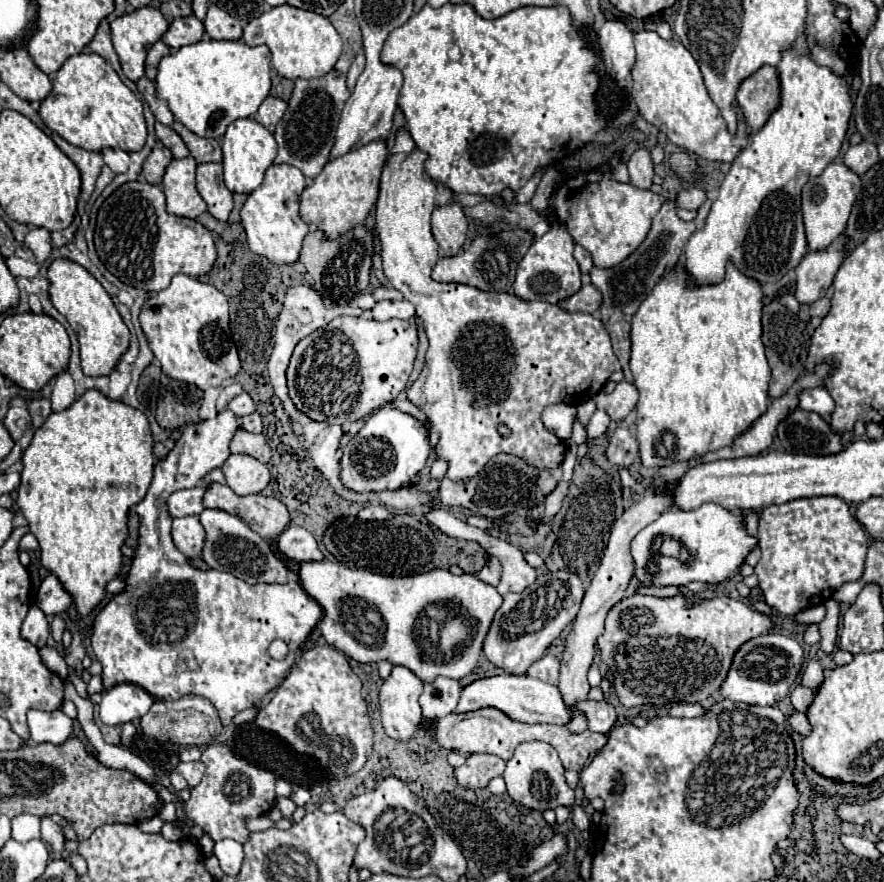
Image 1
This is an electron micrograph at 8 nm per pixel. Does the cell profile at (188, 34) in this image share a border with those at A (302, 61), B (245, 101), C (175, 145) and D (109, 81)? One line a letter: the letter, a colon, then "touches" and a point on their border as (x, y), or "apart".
A: apart
B: touches (188, 44)
C: apart
D: apart

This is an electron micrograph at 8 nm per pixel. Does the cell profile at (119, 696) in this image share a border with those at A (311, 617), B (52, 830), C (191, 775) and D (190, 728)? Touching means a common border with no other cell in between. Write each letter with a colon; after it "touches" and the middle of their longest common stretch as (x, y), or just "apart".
A: touches (131, 684)
B: apart
C: apart
D: touches (146, 712)

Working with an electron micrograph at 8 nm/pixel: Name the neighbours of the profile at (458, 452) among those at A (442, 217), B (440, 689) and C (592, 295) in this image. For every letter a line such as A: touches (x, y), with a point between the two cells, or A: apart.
A: touches (431, 230)
B: apart
C: touches (577, 311)

